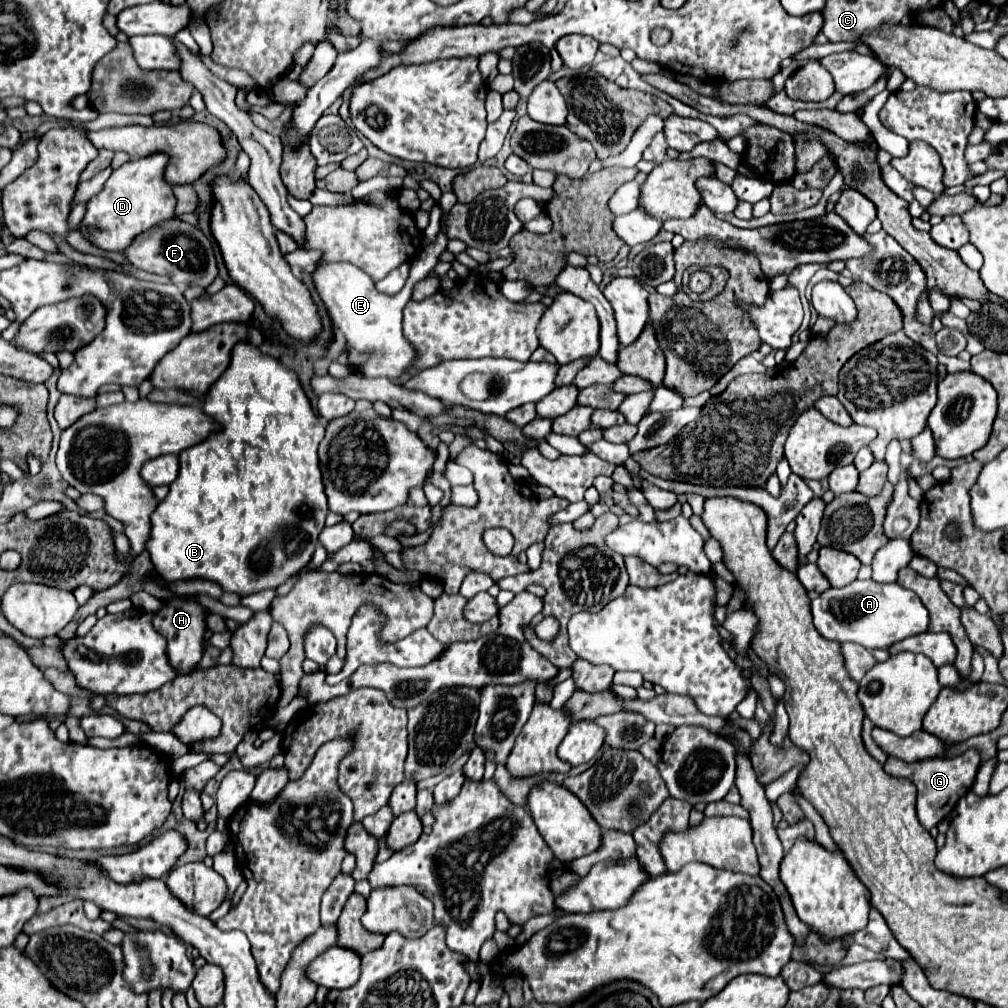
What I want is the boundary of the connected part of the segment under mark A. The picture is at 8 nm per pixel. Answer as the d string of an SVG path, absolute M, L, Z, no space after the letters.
M873 579L859 581L837 589L831 587L813 599L813 625L817 631L833 641L845 643L853 641L865 649L889 649L891 645L921 635L929 629L929 611L913 595L913 591L901 587L899 583L875 583Z

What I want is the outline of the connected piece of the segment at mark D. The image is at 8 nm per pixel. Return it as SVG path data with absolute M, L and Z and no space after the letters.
M153 153L141 159L131 159L111 173L105 187L87 201L83 227L99 227L97 233L87 235L93 245L105 251L123 251L141 231L147 231L149 227L175 217L177 197L173 193L173 185L165 181L167 163L169 155Z

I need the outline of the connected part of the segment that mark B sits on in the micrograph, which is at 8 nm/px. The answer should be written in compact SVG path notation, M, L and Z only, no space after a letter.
M241 341L233 347L227 371L205 395L203 413L211 415L221 429L203 443L179 453L179 475L151 515L153 527L147 547L151 561L167 581L201 577L217 581L223 591L233 591L241 597L279 587L307 567L317 537L325 527L329 509L317 457L317 445L325 429L317 429L317 415L297 373L283 367L279 359L263 355L259 347Z

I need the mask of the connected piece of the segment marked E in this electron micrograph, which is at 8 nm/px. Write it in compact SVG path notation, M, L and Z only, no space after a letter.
M441 231L433 245L425 245L415 255L415 259L413 259L415 267L411 267L411 275L409 275L405 287L393 297L379 293L375 289L375 283L371 281L371 277L351 263L327 263L327 265L315 267L313 281L319 291L319 297L323 299L323 303L329 309L335 329L343 331L347 345L353 351L367 357L367 361L363 363L365 377L385 377L389 381L397 381L417 361L417 349L403 335L403 323L401 323L403 309L405 309L405 303L409 303L409 299L411 299L409 291L413 291L415 283L419 283L421 279L431 275L431 271L435 269L435 265L439 261L439 255L445 249L447 249L447 237Z

